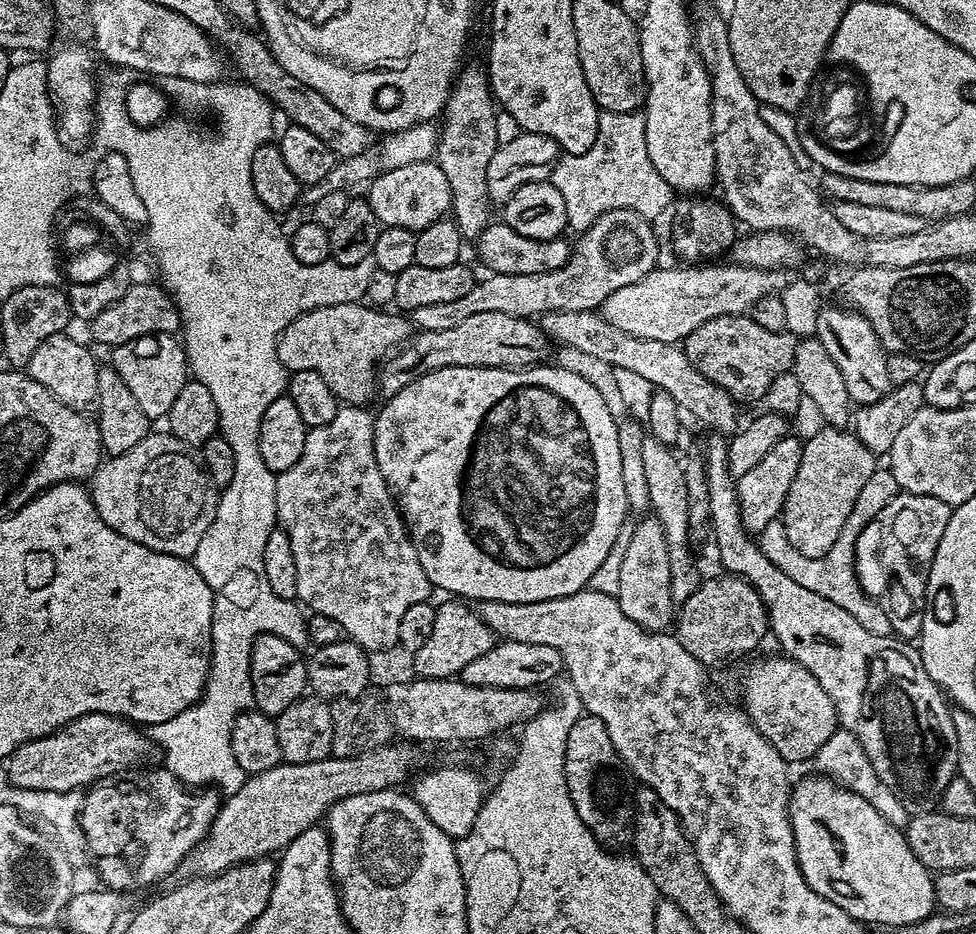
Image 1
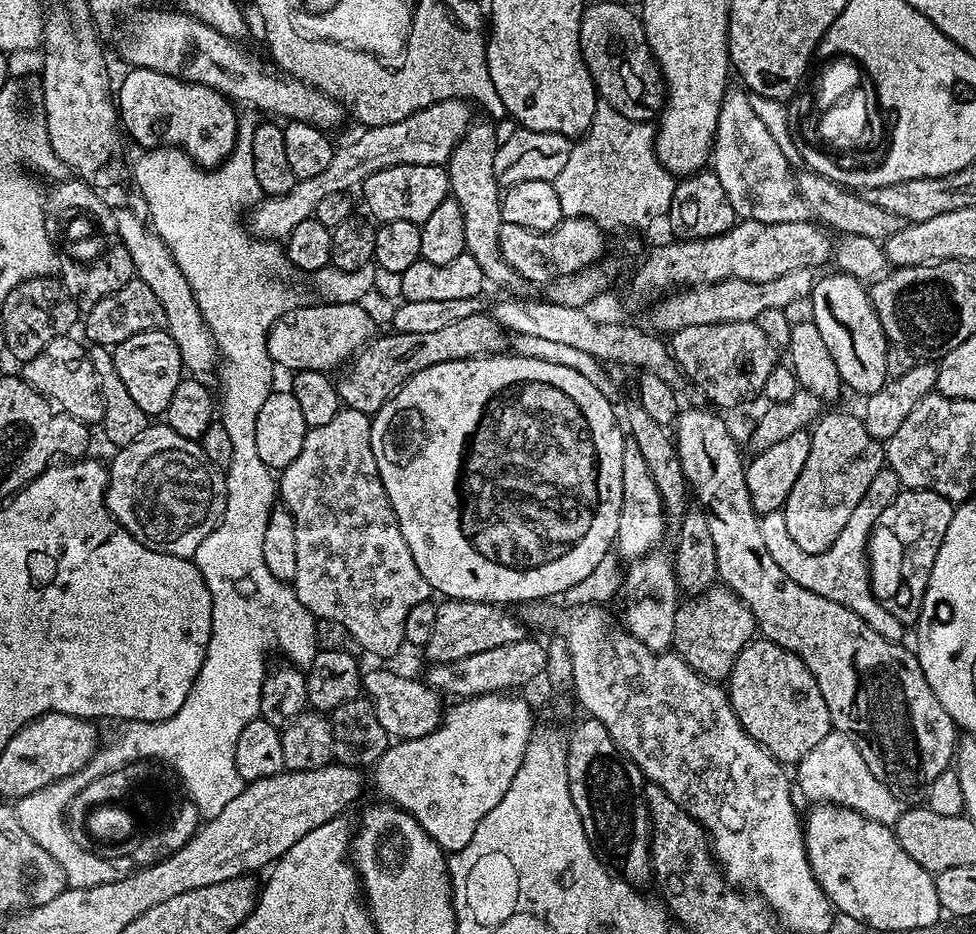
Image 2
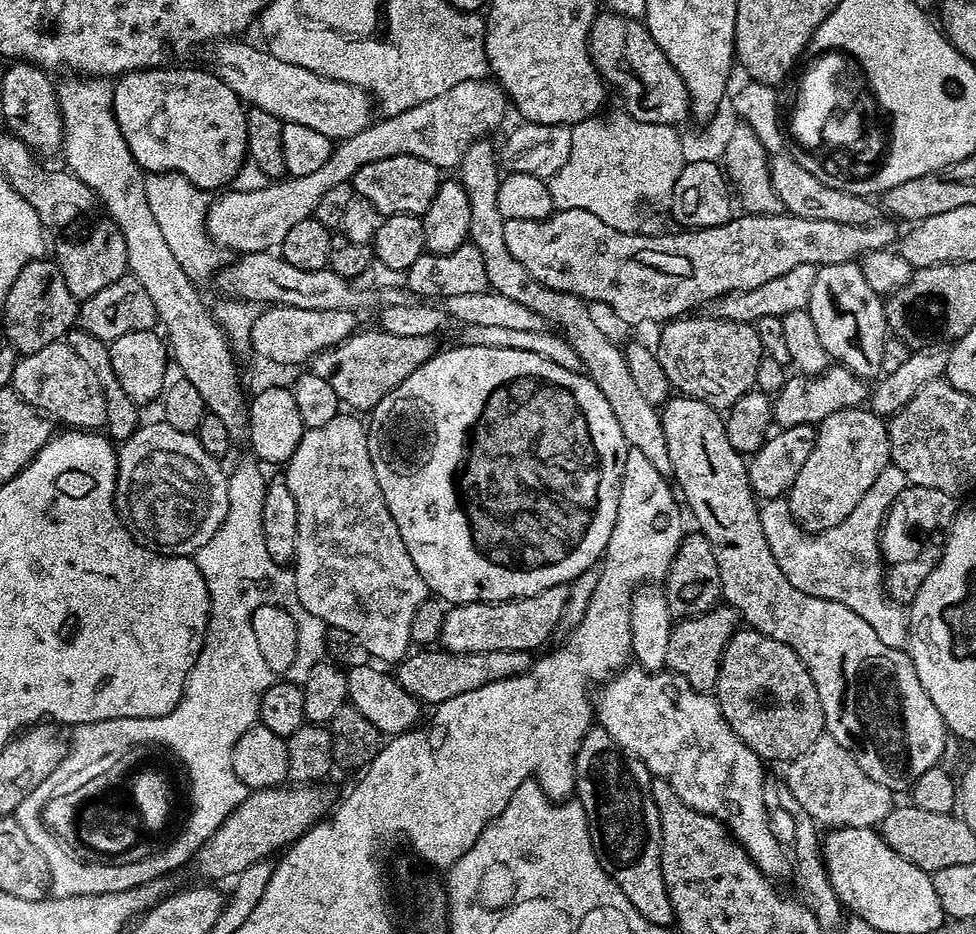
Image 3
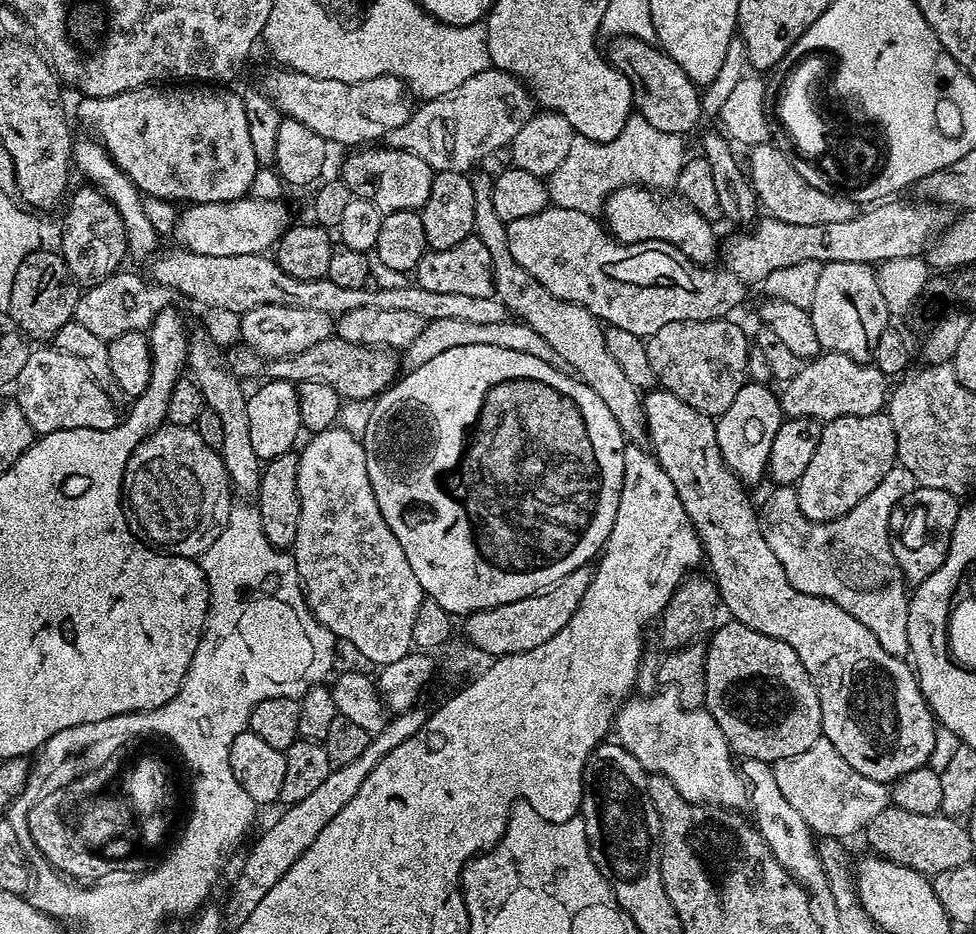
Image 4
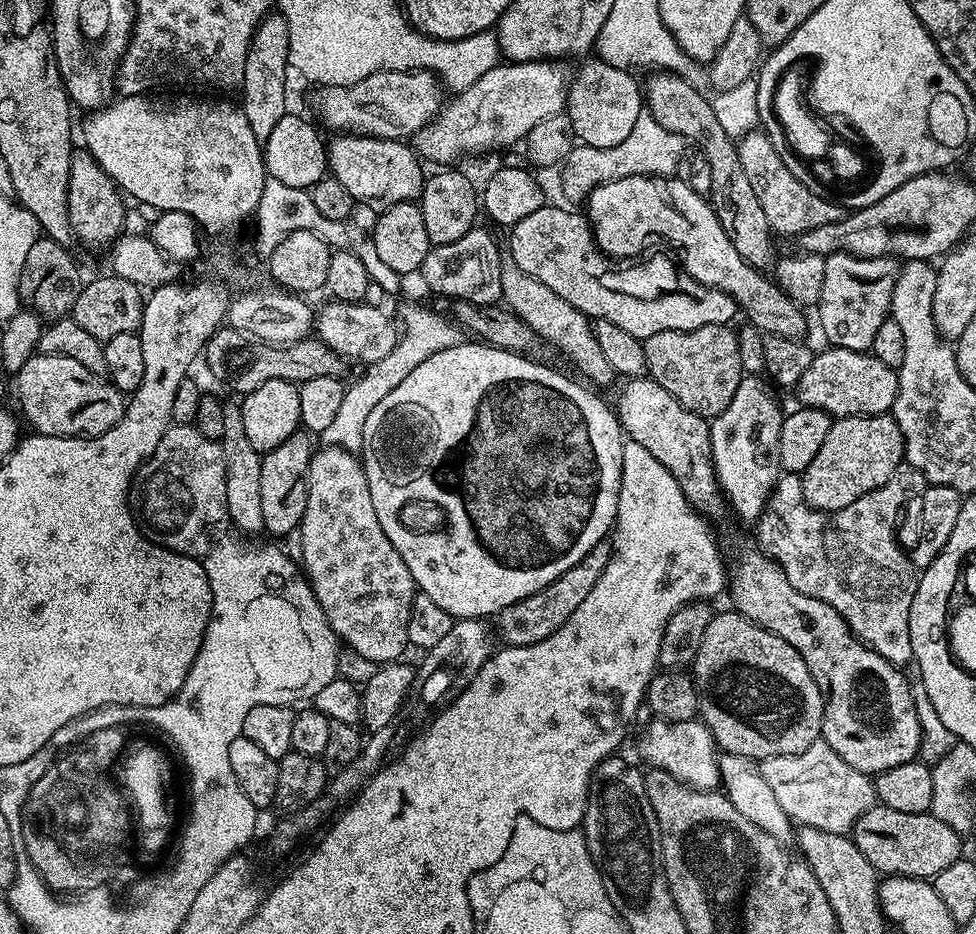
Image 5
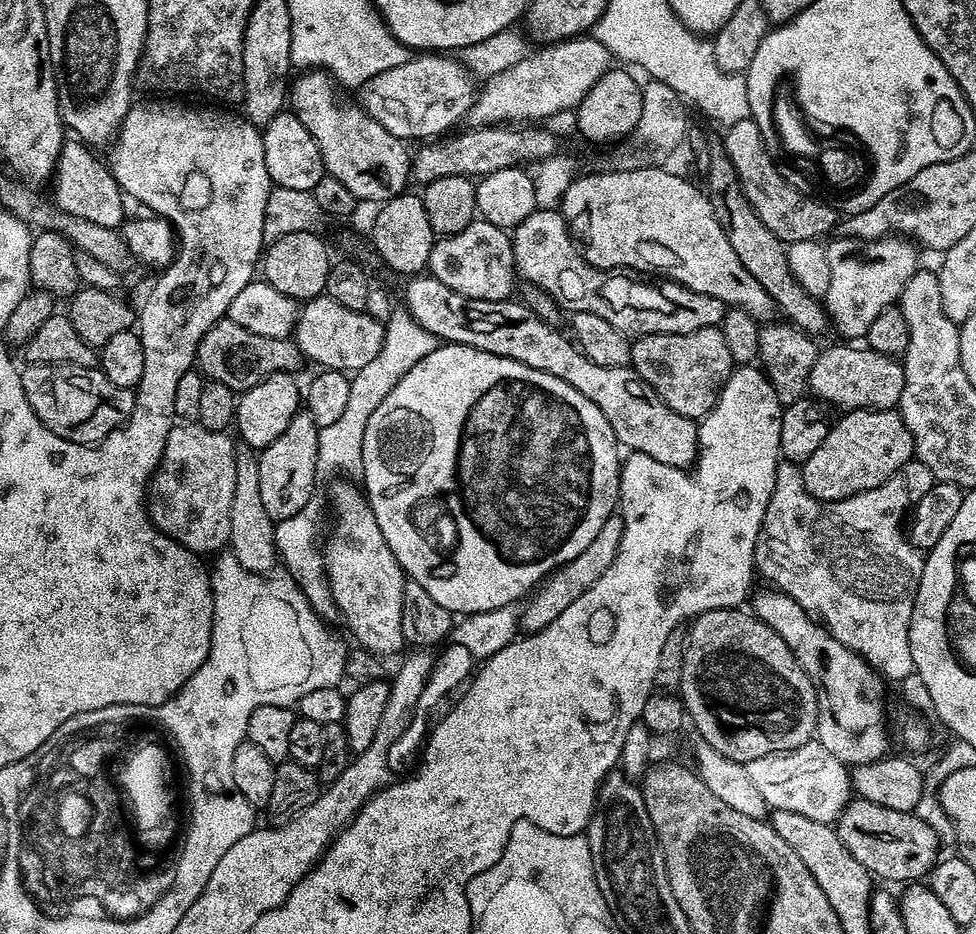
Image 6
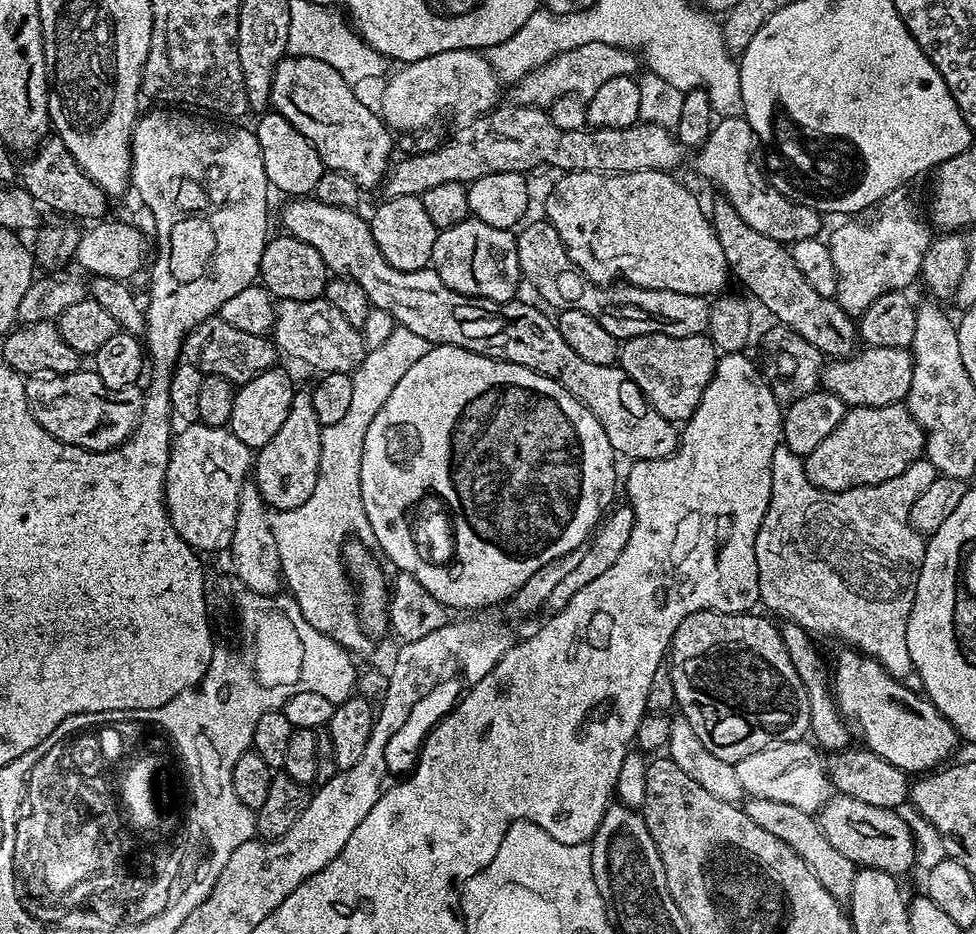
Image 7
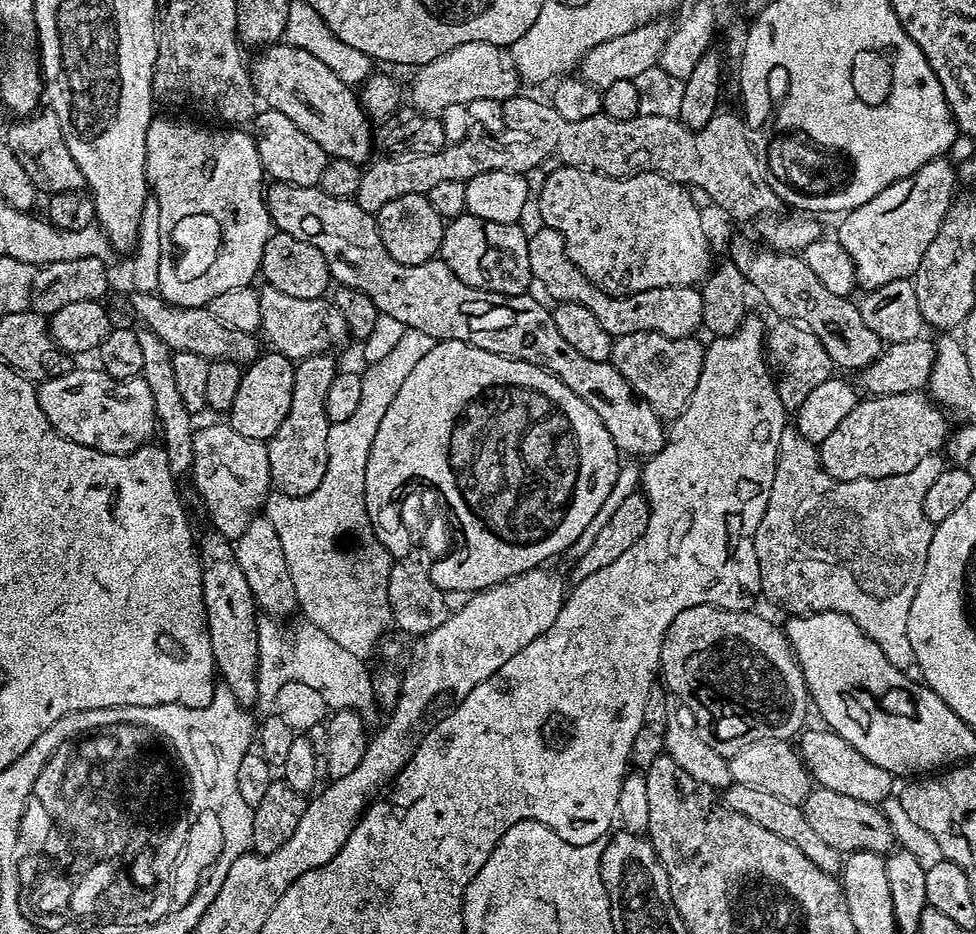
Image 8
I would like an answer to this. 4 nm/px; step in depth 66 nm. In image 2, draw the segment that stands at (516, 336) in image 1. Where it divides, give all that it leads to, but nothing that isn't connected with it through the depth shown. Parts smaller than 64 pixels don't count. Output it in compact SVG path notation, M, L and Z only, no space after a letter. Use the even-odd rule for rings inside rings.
M484 312L470 314L470 318L458 318L458 322L453 322L451 326L446 326L442 330L433 330L427 334L402 334L395 330L389 333L389 336L377 335L369 340L347 364L339 369L340 377L337 375L334 383L343 407L374 414L409 378L418 374L418 370L426 370L426 366L438 366L438 362L472 360L476 356L494 356L503 353L510 344L510 336L505 328L492 315Z

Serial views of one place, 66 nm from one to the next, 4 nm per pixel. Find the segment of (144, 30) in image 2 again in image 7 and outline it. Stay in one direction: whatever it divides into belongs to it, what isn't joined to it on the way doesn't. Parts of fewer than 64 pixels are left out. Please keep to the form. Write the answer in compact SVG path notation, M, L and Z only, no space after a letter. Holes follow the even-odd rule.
M471 48L446 50L442 54L430 54L430 58L422 58L397 69L396 73L391 73L392 81L381 90L378 107L384 123L397 133L428 128L447 112L487 114L497 107L496 99L500 96L502 81L493 70L487 55L479 51Z

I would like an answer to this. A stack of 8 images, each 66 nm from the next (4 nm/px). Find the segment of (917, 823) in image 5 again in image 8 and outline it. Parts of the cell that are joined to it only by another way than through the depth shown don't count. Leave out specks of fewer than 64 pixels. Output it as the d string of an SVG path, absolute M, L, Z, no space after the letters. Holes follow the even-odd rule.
M816 786L808 793L803 802L806 822L829 846L834 846L842 854L853 852L878 852L888 854L897 843L894 825L880 813L875 804L858 802L858 798L849 798L846 794L834 794L834 790Z

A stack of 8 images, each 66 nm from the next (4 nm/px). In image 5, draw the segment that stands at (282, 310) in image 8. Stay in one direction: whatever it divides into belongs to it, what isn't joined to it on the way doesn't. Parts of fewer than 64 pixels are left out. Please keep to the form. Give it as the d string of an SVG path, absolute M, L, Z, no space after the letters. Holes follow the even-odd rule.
M332 300L324 309L314 316L314 332L323 344L330 346L345 361L361 360L367 366L386 358L390 350L394 350L398 339L398 324L395 319L387 316L383 307L366 303L347 304L341 300Z

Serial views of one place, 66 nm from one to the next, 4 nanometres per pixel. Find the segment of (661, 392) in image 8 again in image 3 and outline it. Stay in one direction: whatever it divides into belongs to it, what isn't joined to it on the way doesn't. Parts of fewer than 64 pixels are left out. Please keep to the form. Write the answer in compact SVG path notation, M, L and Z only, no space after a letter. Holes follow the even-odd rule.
M692 314L687 318L669 320L659 329L660 337L654 343L654 351L662 370L666 370L666 378L672 383L677 393L692 396L696 400L706 402L706 406L717 410L731 410L747 392L756 388L758 366L765 358L765 350L759 342L755 323L743 324L733 320L713 318L711 315Z

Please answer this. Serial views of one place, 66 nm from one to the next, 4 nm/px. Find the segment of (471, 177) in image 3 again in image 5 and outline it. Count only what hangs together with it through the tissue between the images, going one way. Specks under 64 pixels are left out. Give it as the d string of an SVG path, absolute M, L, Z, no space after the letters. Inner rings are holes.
M507 254L501 255L502 262L502 300L507 309L516 315L541 340L553 344L566 359L570 360L581 372L585 381L596 384L608 384L617 379L616 371L610 366L609 360L602 355L598 346L598 338L592 329L593 321L584 315L582 310L570 306L566 298L558 298L550 286L538 282L538 278L530 278L518 262Z

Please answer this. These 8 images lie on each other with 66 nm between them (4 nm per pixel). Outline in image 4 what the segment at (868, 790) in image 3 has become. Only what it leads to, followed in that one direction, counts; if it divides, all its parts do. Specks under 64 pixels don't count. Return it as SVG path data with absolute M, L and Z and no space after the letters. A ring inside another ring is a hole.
M819 739L802 754L789 760L777 760L774 776L783 797L802 814L806 825L817 837L849 838L855 832L863 833L882 810L890 807L889 785L879 784L854 770L838 750L826 739Z

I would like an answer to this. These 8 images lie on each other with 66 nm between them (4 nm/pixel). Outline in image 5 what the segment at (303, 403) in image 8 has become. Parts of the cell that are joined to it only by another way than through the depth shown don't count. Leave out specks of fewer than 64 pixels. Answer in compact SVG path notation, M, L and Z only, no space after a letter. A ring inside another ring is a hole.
M298 430L282 442L282 446L274 446L274 450L262 456L262 522L264 532L272 536L288 536L299 529L302 518L306 514L306 498L308 497L308 467L314 451L313 437L307 431Z

